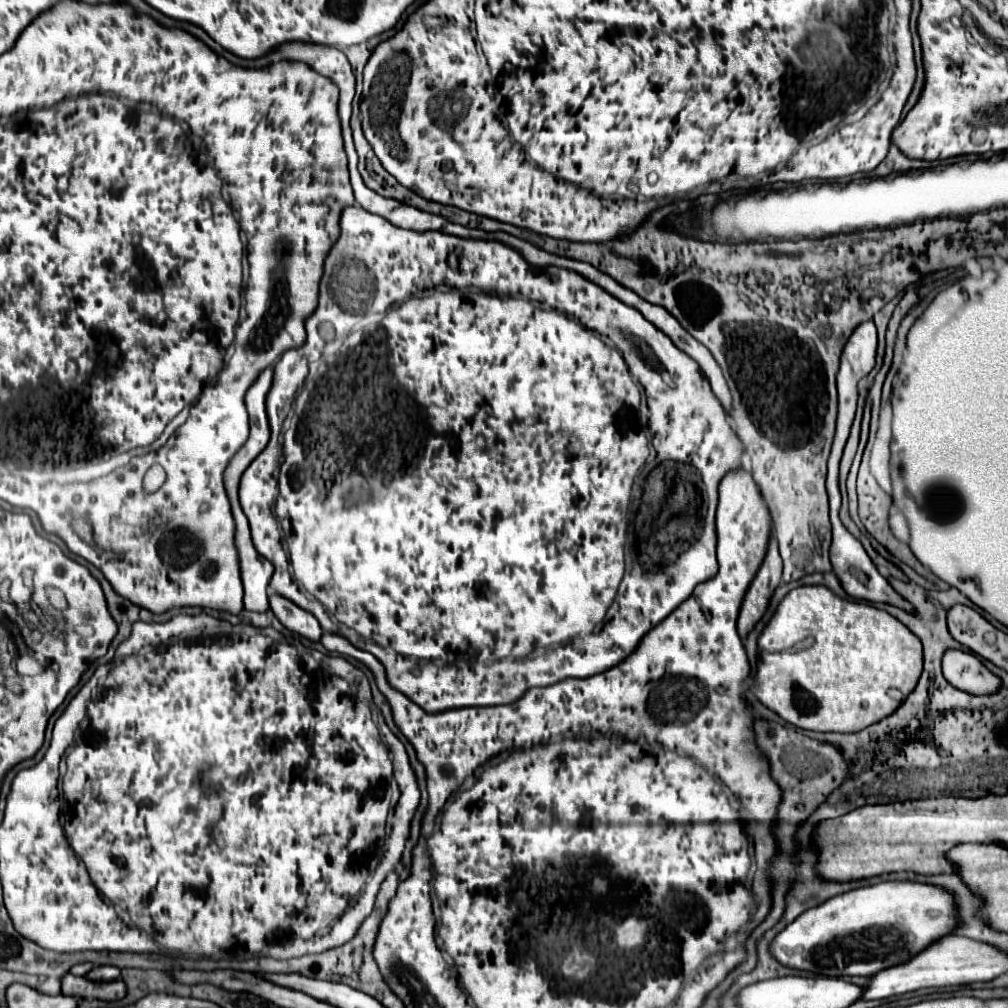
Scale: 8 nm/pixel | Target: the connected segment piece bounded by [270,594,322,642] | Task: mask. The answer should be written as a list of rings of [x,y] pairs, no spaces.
[[[270,594],[270,610],[282,622],[282,626],[288,628],[290,632],[296,632],[312,642],[320,640],[322,628],[320,628],[318,620],[310,612],[306,612],[300,606],[296,606],[294,602],[286,600],[284,596]]]

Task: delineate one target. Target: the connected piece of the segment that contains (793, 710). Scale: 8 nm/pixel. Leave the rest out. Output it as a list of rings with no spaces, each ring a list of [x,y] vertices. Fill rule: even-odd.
[[[826,586],[794,588],[762,632],[758,674],[750,692],[786,722],[812,732],[860,732],[894,712],[922,674],[922,642],[902,622],[872,604],[838,598]]]

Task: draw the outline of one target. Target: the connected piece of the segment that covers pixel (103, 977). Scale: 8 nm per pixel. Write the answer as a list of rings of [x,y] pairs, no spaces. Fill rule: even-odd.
[[[96,966],[86,974],[86,978],[98,980],[98,982],[110,982],[110,980],[116,980],[118,976],[120,976],[120,970],[116,966]]]

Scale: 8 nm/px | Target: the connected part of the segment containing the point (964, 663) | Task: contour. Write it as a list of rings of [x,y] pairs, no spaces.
[[[944,652],[942,672],[952,686],[974,696],[996,694],[1002,688],[1002,680],[968,652]]]

